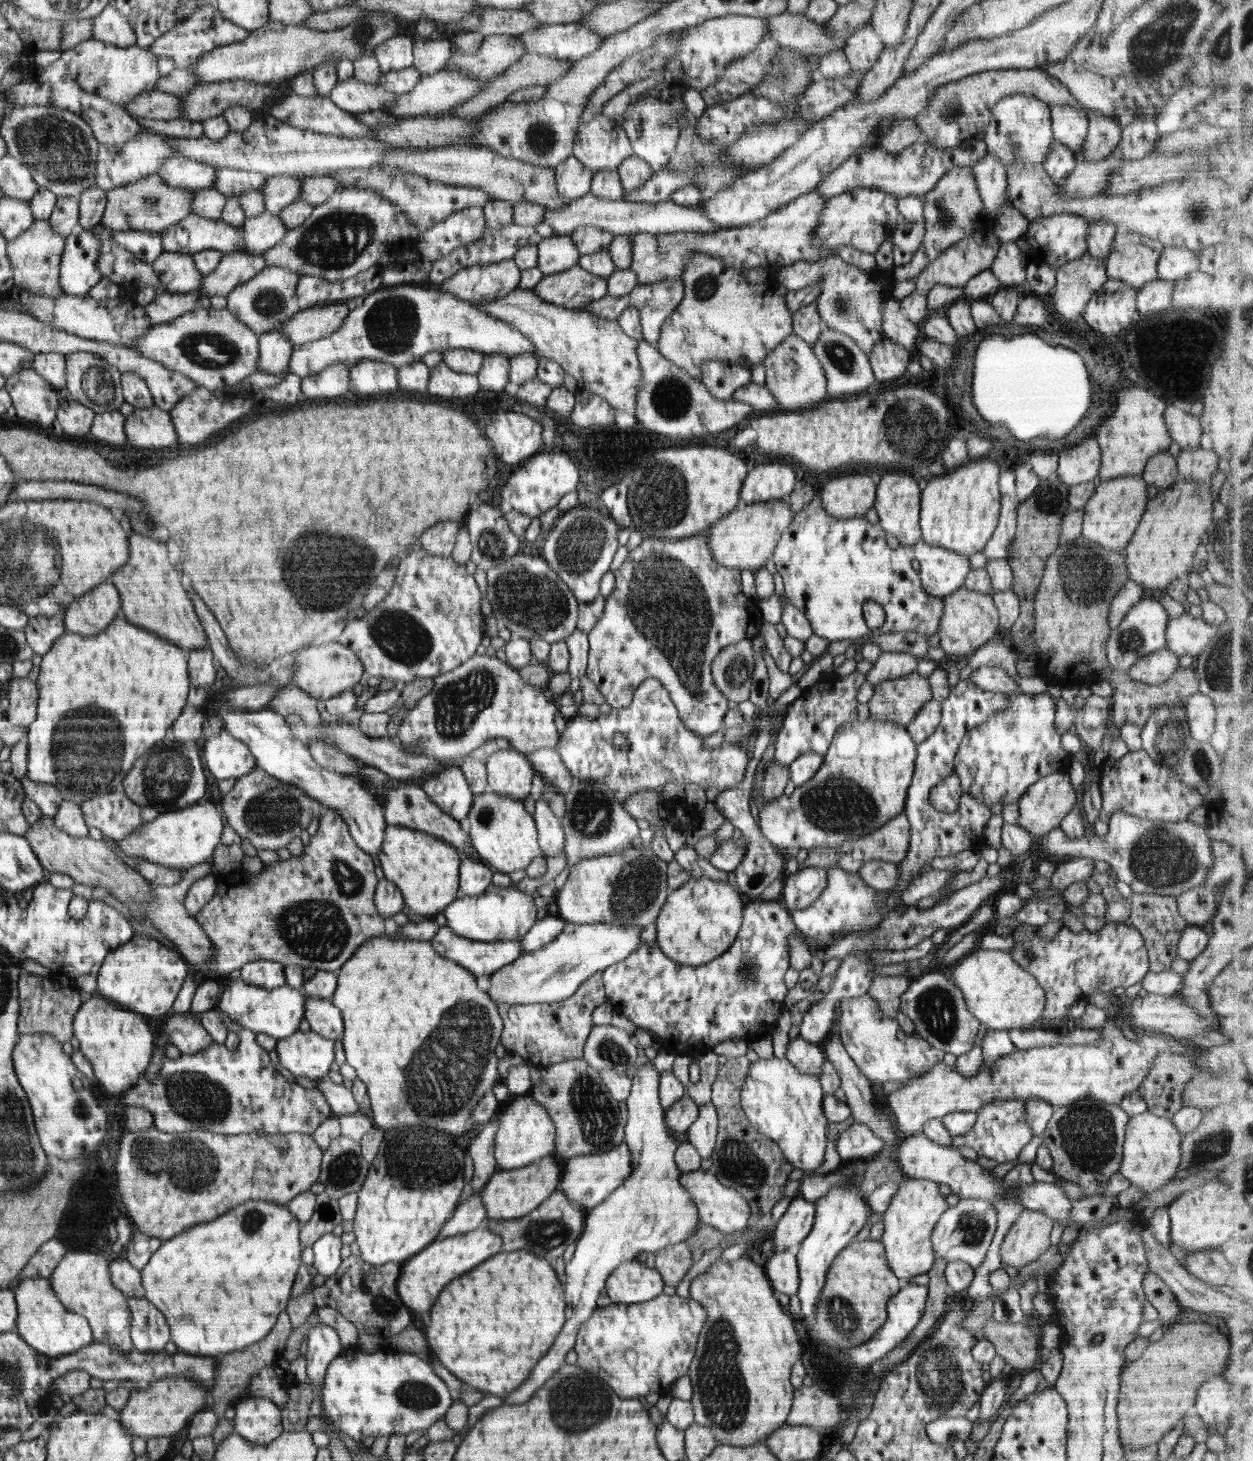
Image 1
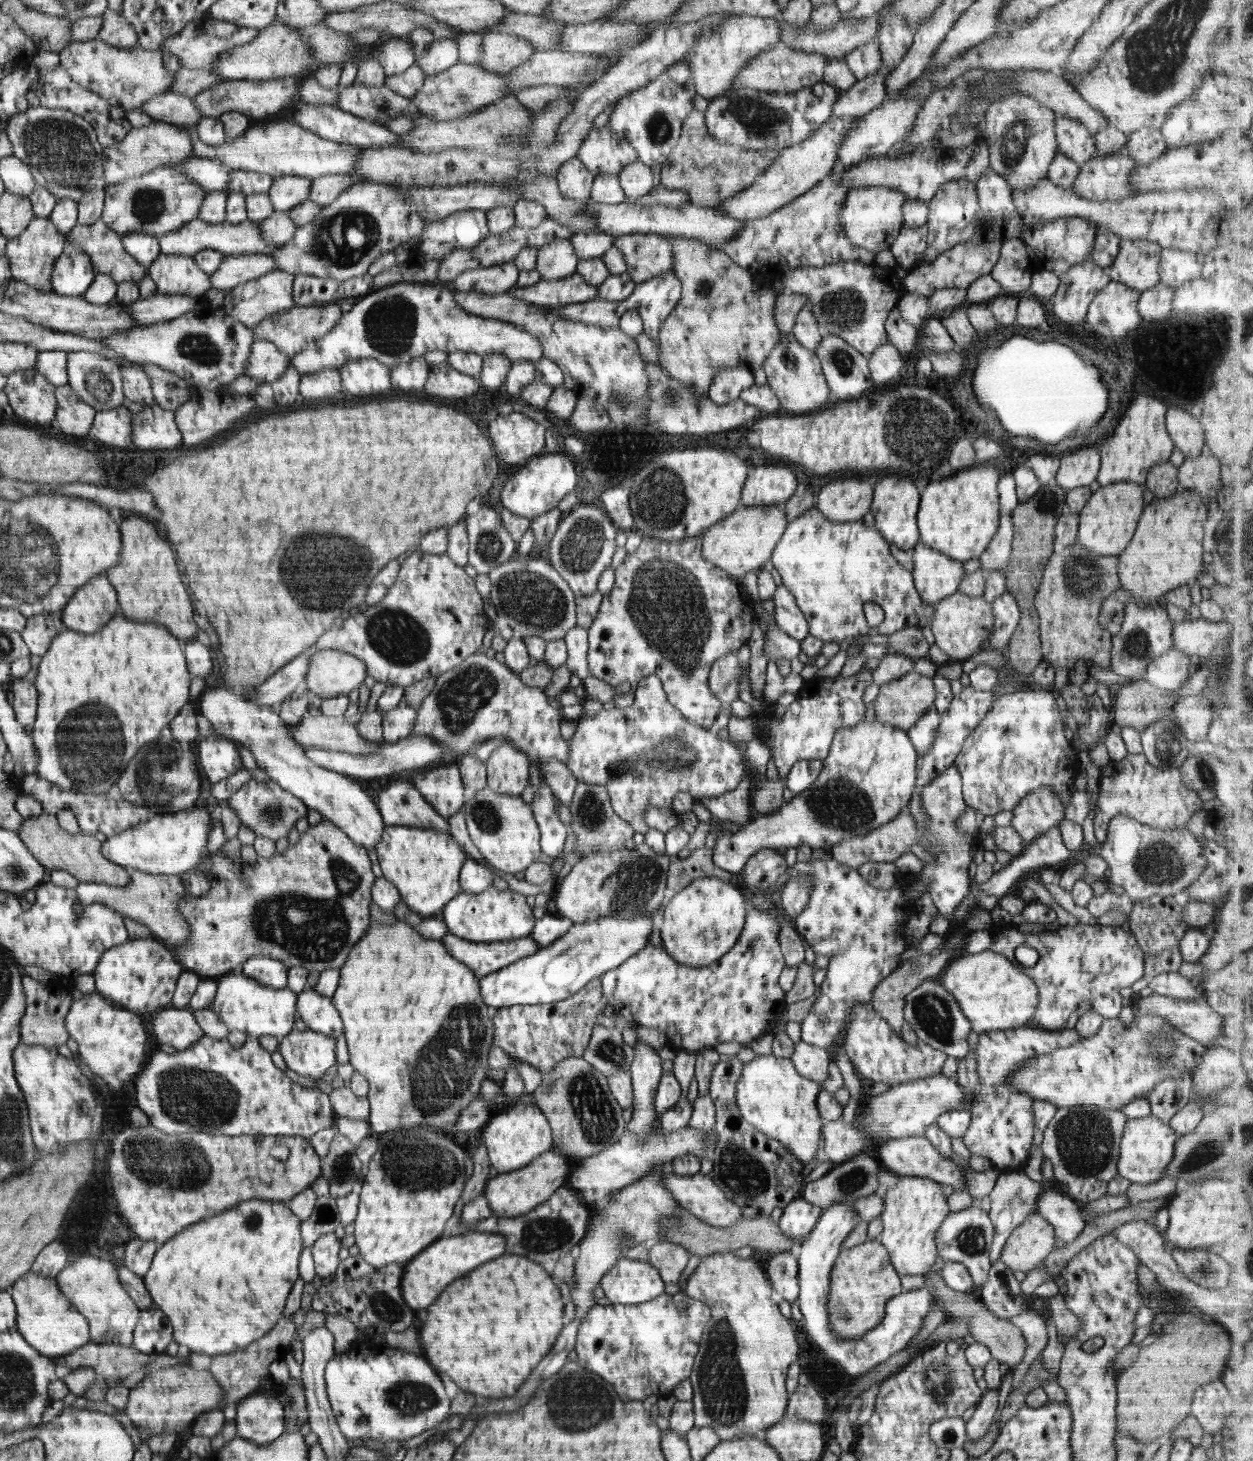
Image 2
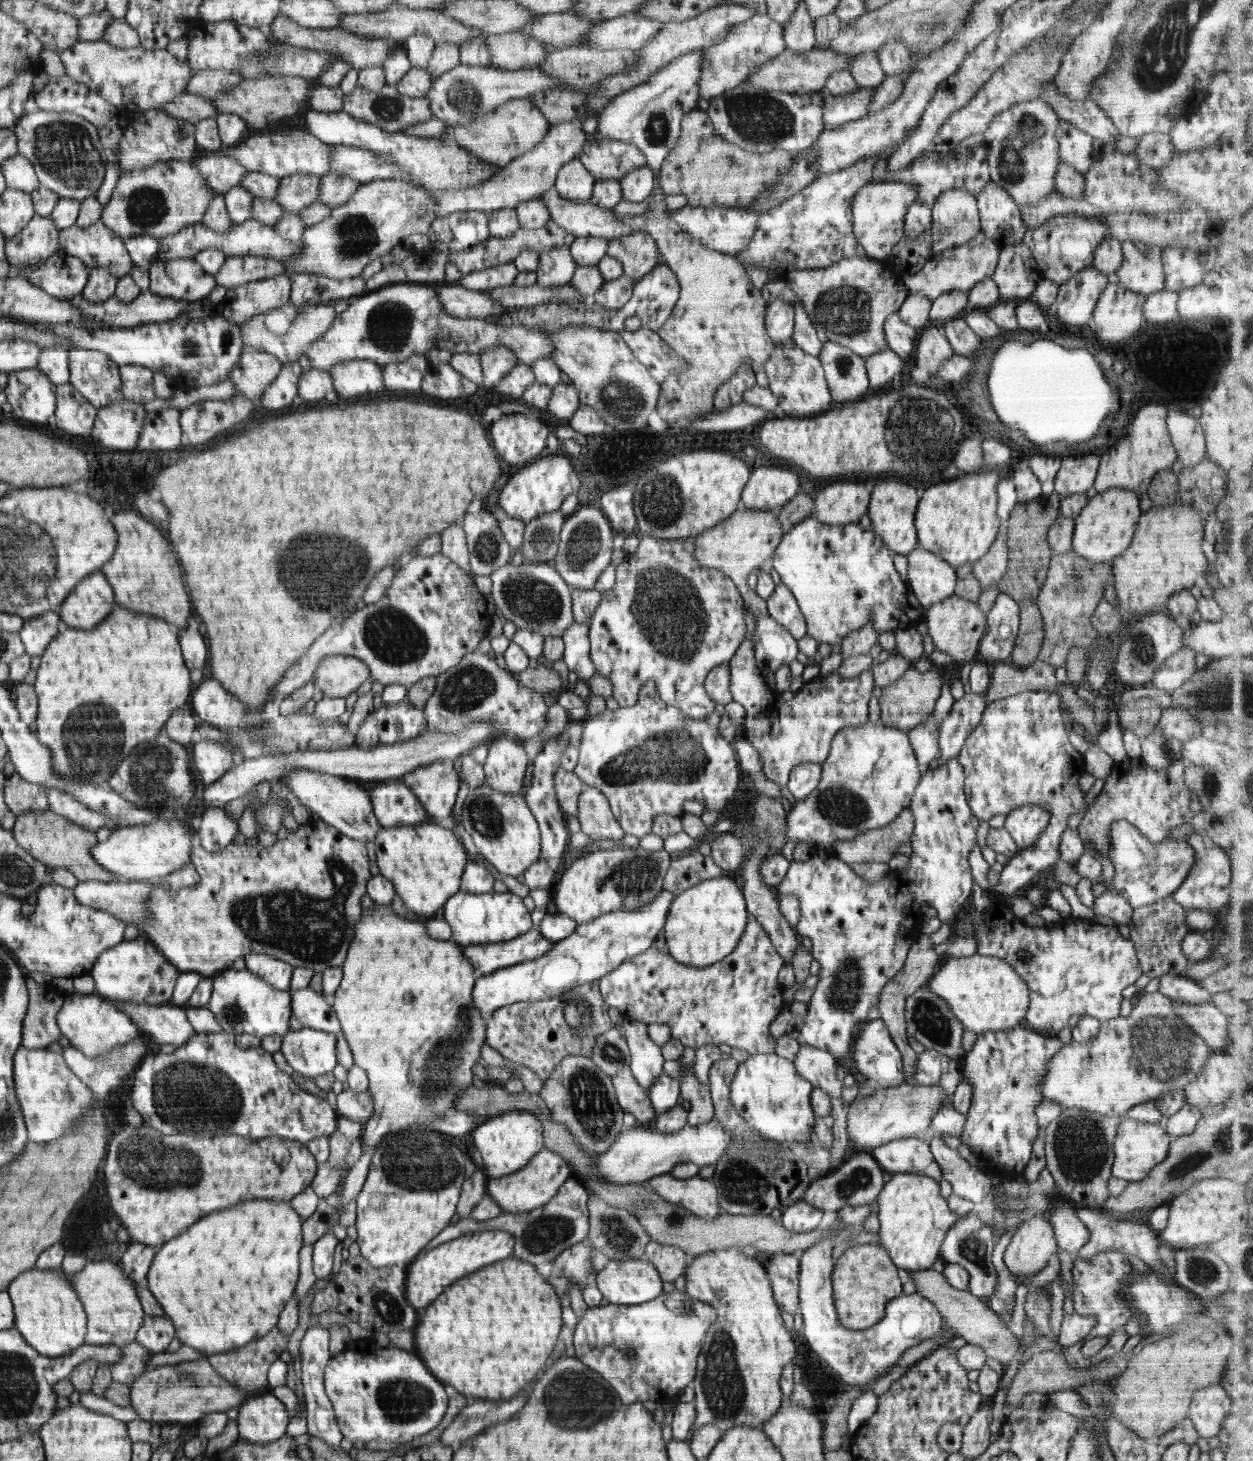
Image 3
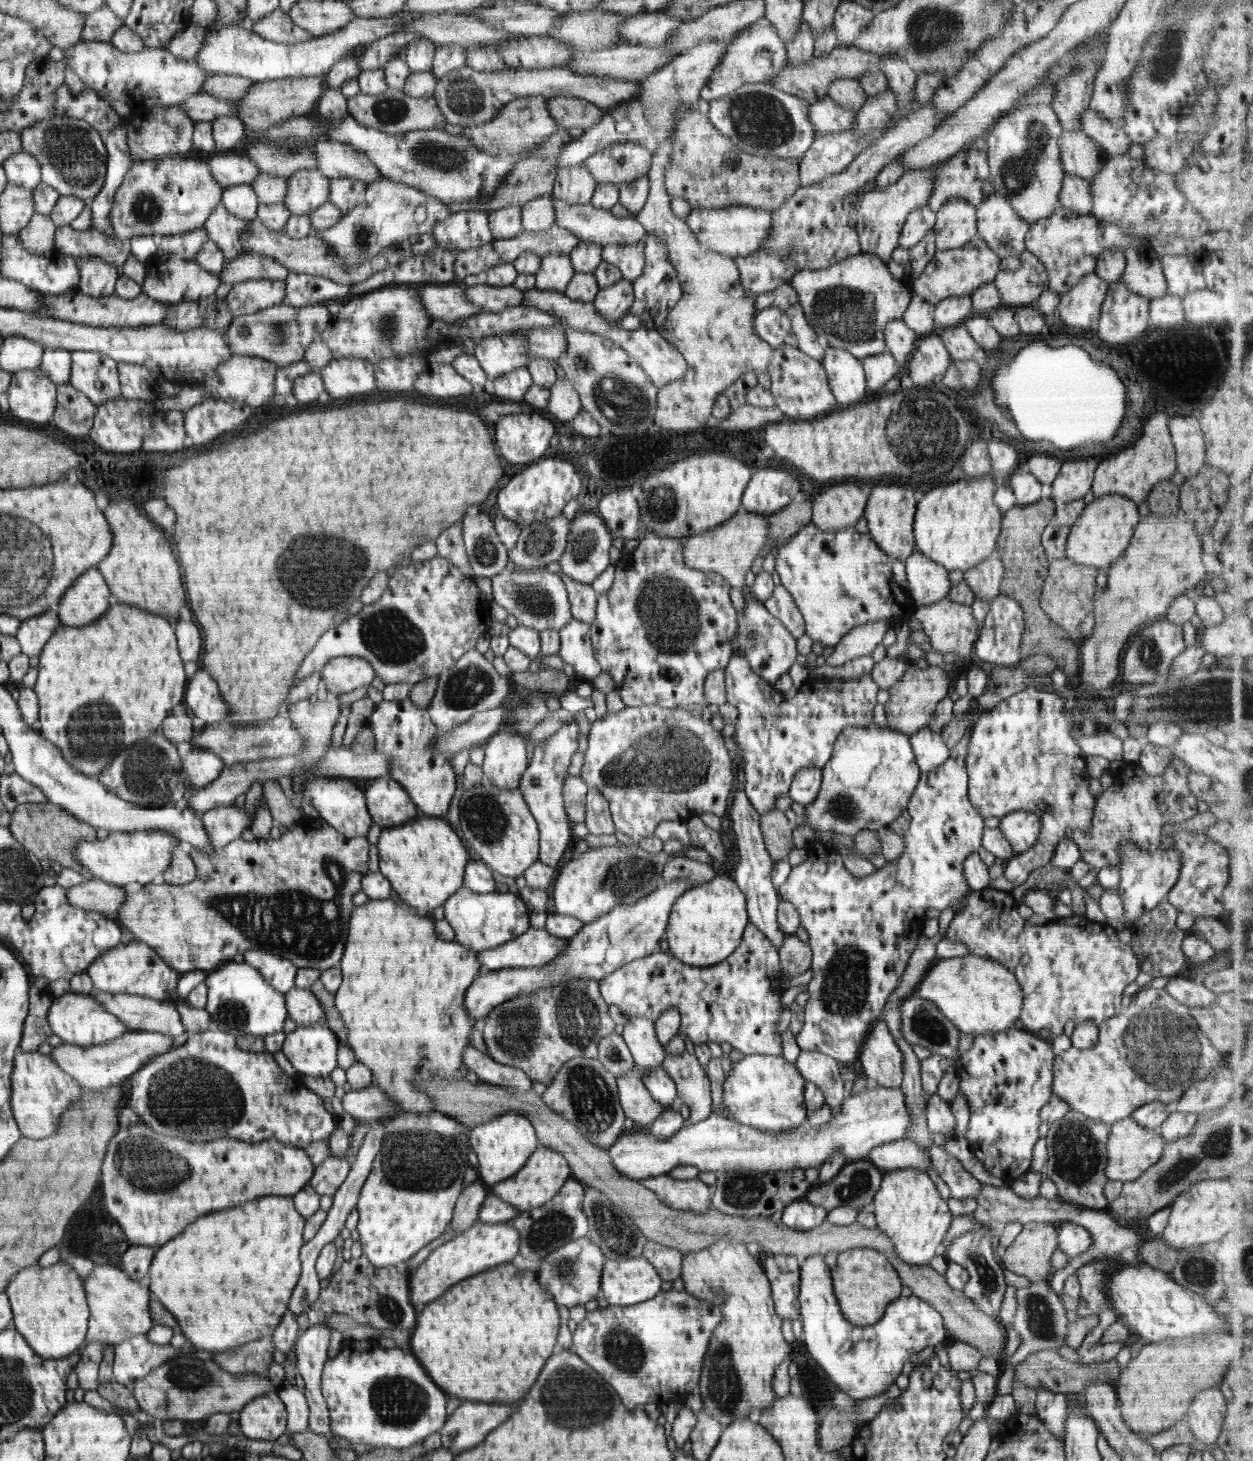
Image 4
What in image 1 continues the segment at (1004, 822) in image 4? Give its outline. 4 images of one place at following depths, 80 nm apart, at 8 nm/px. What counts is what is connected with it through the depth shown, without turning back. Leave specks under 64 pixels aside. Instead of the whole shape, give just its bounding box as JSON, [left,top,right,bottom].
[1017,772,1076,836]

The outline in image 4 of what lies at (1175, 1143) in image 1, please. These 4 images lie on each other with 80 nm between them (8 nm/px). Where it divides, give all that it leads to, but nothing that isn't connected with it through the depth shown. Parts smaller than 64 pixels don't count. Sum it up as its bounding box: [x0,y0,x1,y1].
[1105,1116,1164,1181]

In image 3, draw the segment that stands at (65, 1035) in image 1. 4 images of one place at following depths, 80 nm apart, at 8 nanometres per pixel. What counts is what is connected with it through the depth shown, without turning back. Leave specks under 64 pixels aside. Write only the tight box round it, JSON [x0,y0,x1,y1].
[21,979,66,1049]

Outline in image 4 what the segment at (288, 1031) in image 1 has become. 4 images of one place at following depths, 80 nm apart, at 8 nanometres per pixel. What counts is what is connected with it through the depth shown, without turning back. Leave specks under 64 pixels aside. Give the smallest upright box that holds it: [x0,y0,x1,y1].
[204,960,288,1037]

